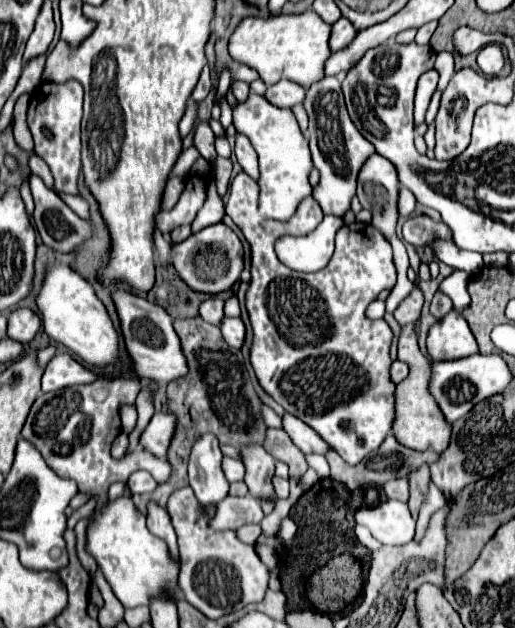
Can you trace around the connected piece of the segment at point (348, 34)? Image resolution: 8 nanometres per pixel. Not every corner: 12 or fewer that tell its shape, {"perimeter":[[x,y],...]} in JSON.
{"perimeter":[[347,18],[331,30],[331,50],[345,50],[357,34]]}

